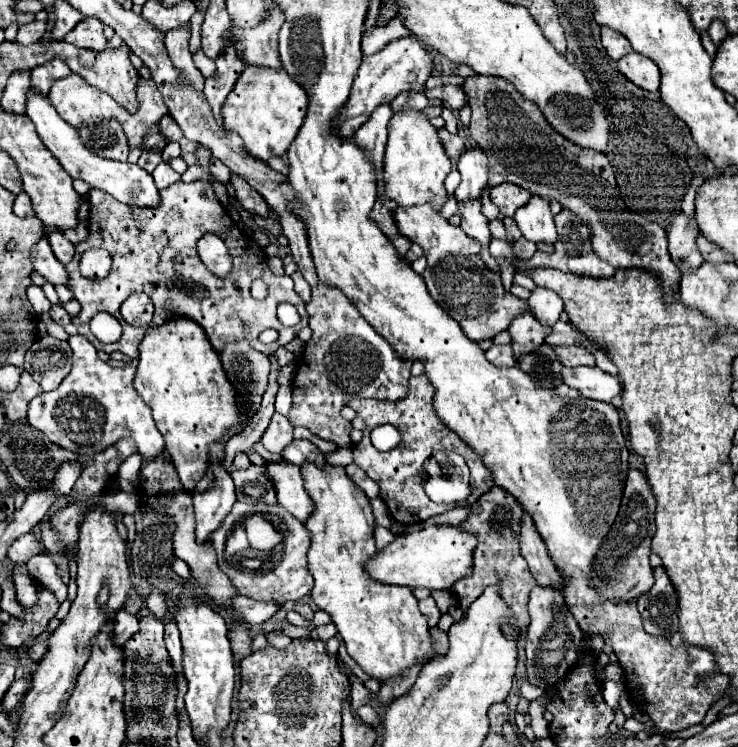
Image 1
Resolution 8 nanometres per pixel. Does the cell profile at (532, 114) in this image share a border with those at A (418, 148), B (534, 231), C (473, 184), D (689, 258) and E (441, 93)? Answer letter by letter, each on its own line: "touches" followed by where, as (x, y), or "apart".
A: apart
B: touches (541, 197)
C: touches (487, 162)
D: touches (669, 252)
E: touches (464, 93)

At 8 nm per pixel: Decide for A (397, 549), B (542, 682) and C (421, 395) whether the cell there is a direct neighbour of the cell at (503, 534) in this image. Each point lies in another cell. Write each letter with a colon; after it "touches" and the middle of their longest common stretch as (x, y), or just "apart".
A: touches (472, 553)
B: touches (527, 609)
C: touches (486, 491)

